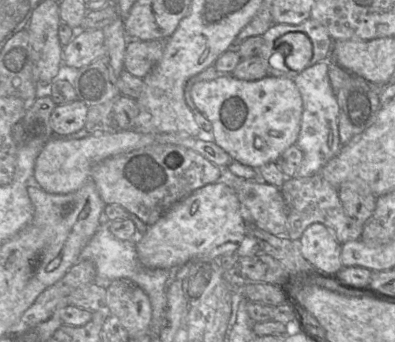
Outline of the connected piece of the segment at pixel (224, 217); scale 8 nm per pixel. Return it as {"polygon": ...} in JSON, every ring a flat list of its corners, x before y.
{"polygon":[[223,182,207,184,173,204,143,236,132,239,141,264,147,268,180,267,195,258,217,258,234,254,246,236,247,215,242,208,236,191]]}

